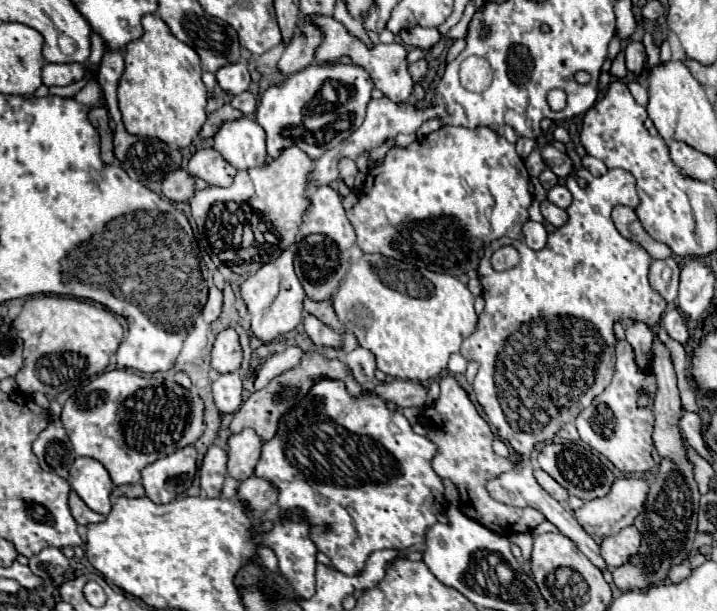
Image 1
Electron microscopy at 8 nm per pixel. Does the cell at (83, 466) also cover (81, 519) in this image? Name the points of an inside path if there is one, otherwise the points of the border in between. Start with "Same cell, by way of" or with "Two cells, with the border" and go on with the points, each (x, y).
Two cells, with the border (73, 494), (80, 497), (92, 511), (106, 516)

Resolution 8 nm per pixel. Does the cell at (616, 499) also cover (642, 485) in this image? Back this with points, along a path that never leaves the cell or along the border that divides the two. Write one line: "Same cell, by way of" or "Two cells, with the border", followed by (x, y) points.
Same cell, by way of (629, 495)

